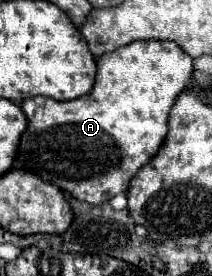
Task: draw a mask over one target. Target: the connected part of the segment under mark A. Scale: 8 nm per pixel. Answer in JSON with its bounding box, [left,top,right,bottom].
[17,40,193,204]

